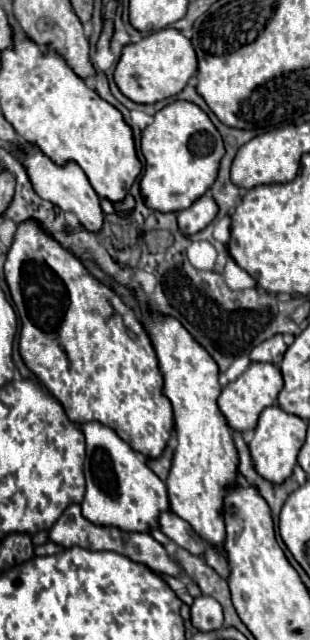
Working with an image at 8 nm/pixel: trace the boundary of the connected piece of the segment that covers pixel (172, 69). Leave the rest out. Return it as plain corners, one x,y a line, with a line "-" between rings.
166,27
142,37
138,43
128,43
122,49
122,57
114,71
114,81
122,95
134,103
156,103
178,95
196,73
196,67
196,53
190,39
174,27

